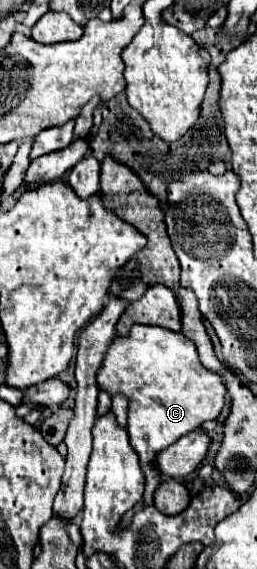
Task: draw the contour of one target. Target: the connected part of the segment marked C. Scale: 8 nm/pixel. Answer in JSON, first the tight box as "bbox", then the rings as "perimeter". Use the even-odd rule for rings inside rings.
{"bbox":[97,325,227,505],"perimeter":[[[133,325],[127,337],[115,337],[113,345],[109,347],[105,355],[105,363],[101,371],[97,373],[97,383],[101,389],[105,389],[109,395],[125,395],[129,399],[129,413],[127,413],[127,433],[131,439],[131,447],[137,451],[141,459],[141,469],[145,473],[145,497],[143,505],[153,505],[153,491],[157,489],[157,483],[161,481],[161,473],[157,473],[157,467],[153,465],[155,455],[175,443],[179,437],[187,435],[189,431],[195,431],[211,417],[219,417],[225,407],[225,393],[227,387],[223,383],[223,377],[205,369],[199,361],[195,343],[187,339],[183,333],[175,333],[163,327],[153,325]]]}

